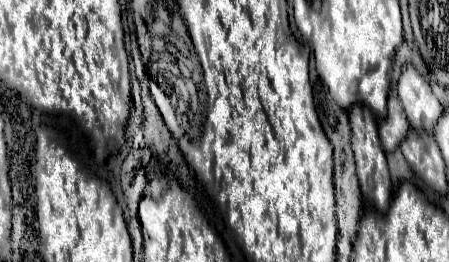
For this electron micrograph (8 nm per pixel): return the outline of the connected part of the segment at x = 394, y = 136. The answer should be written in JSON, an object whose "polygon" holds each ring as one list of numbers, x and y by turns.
{"polygon":[[397,96,389,98,389,114,387,118,379,124,379,138,383,142,385,152,393,152,399,142,403,140,403,134,407,134,409,130,409,122,403,110,403,104]]}

